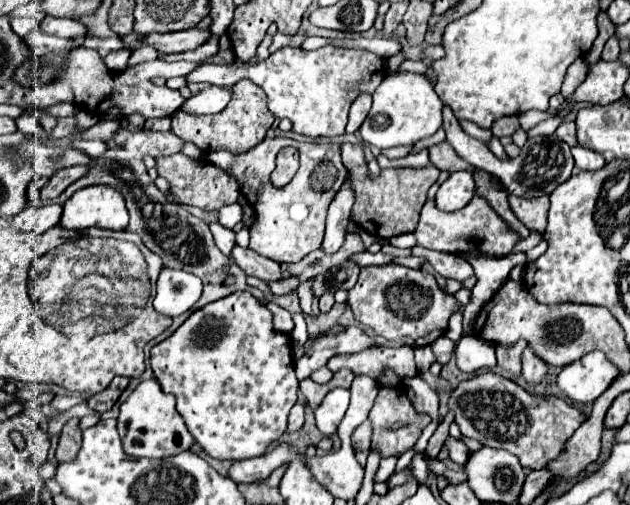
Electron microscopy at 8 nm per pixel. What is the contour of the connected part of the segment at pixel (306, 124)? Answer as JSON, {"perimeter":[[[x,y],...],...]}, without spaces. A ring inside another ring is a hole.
{"perimeter":[[[283,47],[275,53],[271,53],[265,61],[255,65],[199,65],[186,76],[187,83],[209,83],[219,87],[231,87],[239,79],[251,79],[255,85],[259,85],[267,93],[267,107],[275,117],[287,117],[293,123],[293,131],[307,135],[307,137],[335,137],[345,133],[347,125],[347,113],[351,103],[361,93],[373,93],[377,85],[383,81],[387,71],[383,69],[383,59],[361,49],[345,49],[345,47],[321,47],[317,51],[305,51],[301,47]]]}

